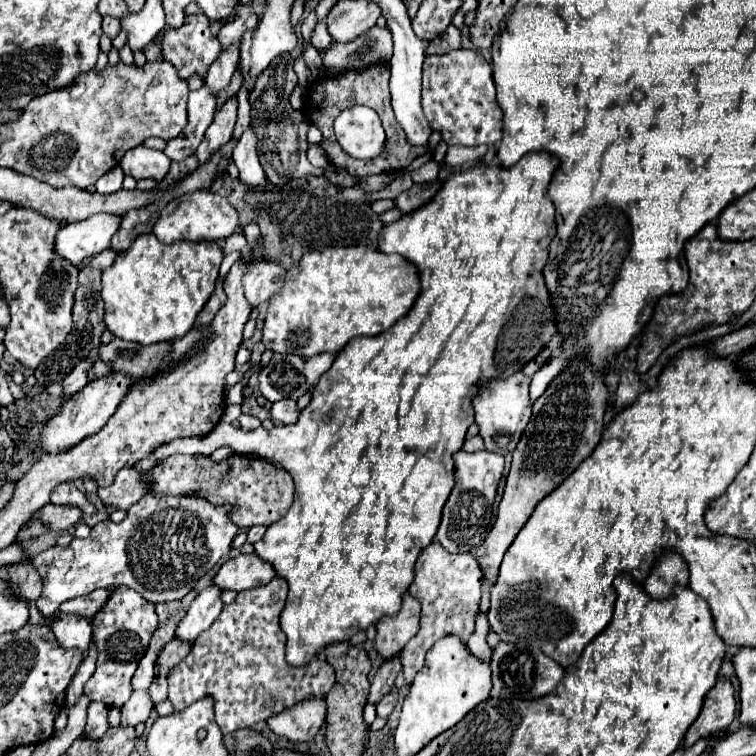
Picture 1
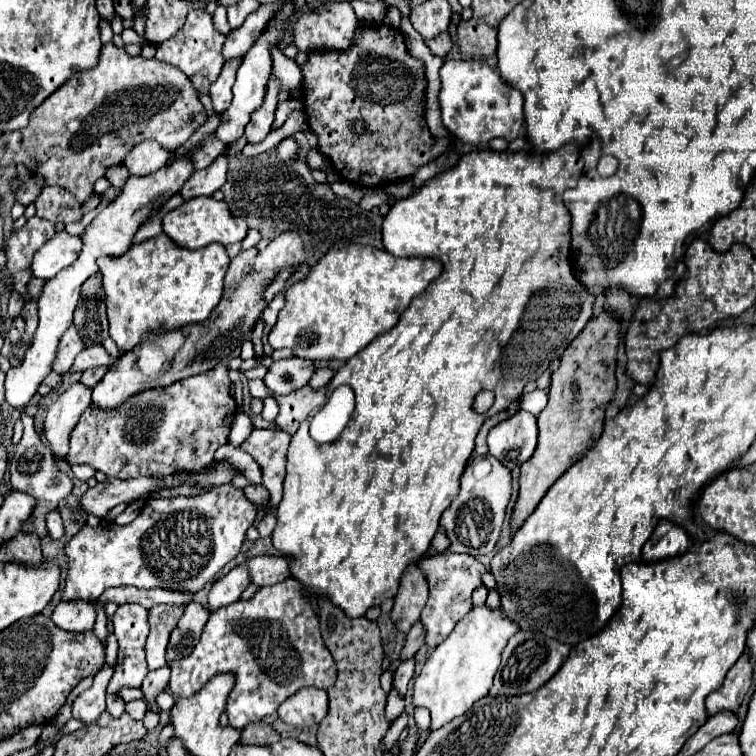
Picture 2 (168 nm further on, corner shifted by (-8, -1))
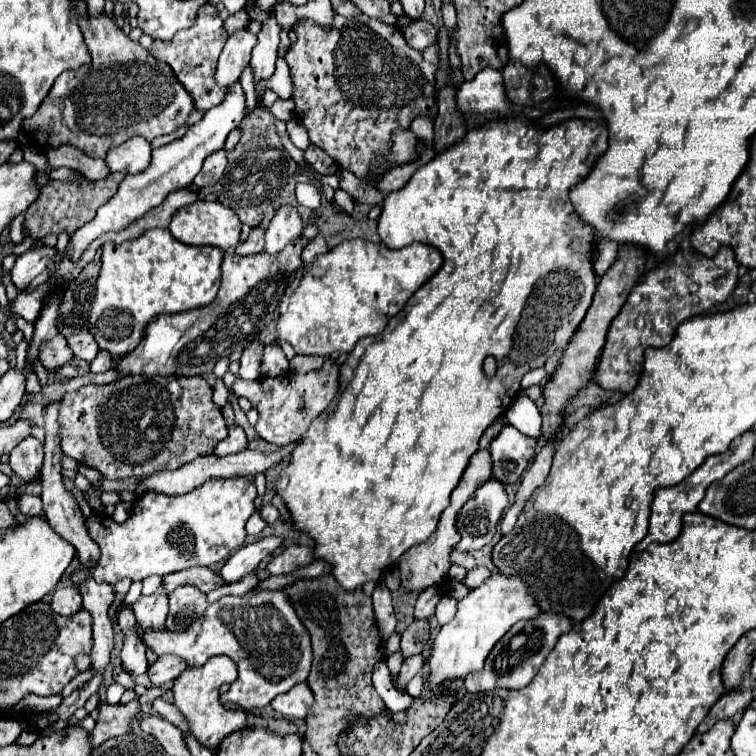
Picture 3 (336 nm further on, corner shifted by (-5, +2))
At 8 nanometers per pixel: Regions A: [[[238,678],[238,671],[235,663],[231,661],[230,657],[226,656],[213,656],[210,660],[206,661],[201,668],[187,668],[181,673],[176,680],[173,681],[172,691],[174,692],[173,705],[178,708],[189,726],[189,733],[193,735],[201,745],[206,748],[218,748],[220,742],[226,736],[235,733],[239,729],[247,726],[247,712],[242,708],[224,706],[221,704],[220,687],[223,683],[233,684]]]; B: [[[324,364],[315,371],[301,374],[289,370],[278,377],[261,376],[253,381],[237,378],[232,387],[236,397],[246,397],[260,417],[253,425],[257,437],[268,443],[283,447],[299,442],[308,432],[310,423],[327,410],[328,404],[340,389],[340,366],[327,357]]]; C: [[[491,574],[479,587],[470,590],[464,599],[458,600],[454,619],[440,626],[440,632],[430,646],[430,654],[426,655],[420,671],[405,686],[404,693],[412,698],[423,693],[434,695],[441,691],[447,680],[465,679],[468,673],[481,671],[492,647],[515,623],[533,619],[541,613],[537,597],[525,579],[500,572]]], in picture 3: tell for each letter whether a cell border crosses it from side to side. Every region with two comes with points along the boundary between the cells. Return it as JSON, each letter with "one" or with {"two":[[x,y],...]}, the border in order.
{"A":"one","B":"one","C":{"two":[[429,655],[427,661],[429,673],[424,680],[424,692]]}}

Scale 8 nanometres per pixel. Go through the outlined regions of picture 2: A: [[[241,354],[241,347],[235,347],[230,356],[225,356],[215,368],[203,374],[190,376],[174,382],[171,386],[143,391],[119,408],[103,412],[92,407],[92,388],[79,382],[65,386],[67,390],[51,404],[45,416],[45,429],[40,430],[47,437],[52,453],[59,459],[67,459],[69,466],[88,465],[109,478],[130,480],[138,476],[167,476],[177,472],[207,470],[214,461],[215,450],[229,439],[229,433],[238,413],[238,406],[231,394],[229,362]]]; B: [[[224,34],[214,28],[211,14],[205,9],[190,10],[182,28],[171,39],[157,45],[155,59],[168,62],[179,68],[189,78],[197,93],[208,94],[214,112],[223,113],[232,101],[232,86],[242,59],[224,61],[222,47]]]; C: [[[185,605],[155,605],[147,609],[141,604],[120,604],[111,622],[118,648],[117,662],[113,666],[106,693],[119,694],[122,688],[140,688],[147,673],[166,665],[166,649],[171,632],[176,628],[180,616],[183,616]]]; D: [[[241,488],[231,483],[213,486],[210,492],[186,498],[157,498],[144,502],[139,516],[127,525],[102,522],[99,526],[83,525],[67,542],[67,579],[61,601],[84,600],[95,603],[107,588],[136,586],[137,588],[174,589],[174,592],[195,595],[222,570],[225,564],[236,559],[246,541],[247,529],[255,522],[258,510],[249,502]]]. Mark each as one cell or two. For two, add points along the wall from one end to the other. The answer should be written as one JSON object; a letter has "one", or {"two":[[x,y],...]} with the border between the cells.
{"A":{"two":[[91,405],[82,413],[70,431],[67,440],[67,458]]},"B":{"two":[[226,61],[216,79],[208,87],[208,93]]},"C":{"two":[[148,609],[147,622],[149,630],[144,651],[145,663],[150,670]]},"D":"one"}

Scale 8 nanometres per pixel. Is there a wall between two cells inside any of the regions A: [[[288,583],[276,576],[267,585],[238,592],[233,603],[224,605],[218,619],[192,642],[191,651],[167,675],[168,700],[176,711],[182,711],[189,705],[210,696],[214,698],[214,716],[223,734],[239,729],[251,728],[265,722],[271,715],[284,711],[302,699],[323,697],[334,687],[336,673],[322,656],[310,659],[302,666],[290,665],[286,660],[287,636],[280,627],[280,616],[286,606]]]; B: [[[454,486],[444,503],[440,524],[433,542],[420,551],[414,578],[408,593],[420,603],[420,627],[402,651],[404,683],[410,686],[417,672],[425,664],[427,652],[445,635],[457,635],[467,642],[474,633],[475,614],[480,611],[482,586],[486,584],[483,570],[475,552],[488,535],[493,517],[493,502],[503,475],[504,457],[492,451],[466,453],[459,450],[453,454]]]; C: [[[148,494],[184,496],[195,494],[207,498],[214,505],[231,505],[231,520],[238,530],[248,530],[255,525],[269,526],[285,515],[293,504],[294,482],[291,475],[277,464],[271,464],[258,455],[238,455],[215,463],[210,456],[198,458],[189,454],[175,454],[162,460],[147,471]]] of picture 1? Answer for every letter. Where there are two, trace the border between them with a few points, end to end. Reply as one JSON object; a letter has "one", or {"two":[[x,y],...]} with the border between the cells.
{"A":"one","B":{"two":[[434,540],[450,552],[471,552],[474,554]]},"C":"one"}

